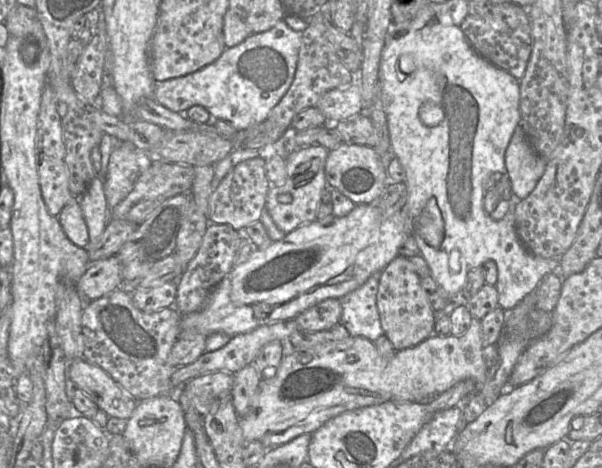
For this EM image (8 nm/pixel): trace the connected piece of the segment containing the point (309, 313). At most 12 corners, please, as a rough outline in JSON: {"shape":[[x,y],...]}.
{"shape":[[328,298],[297,315],[300,329],[339,323],[340,300]]}

